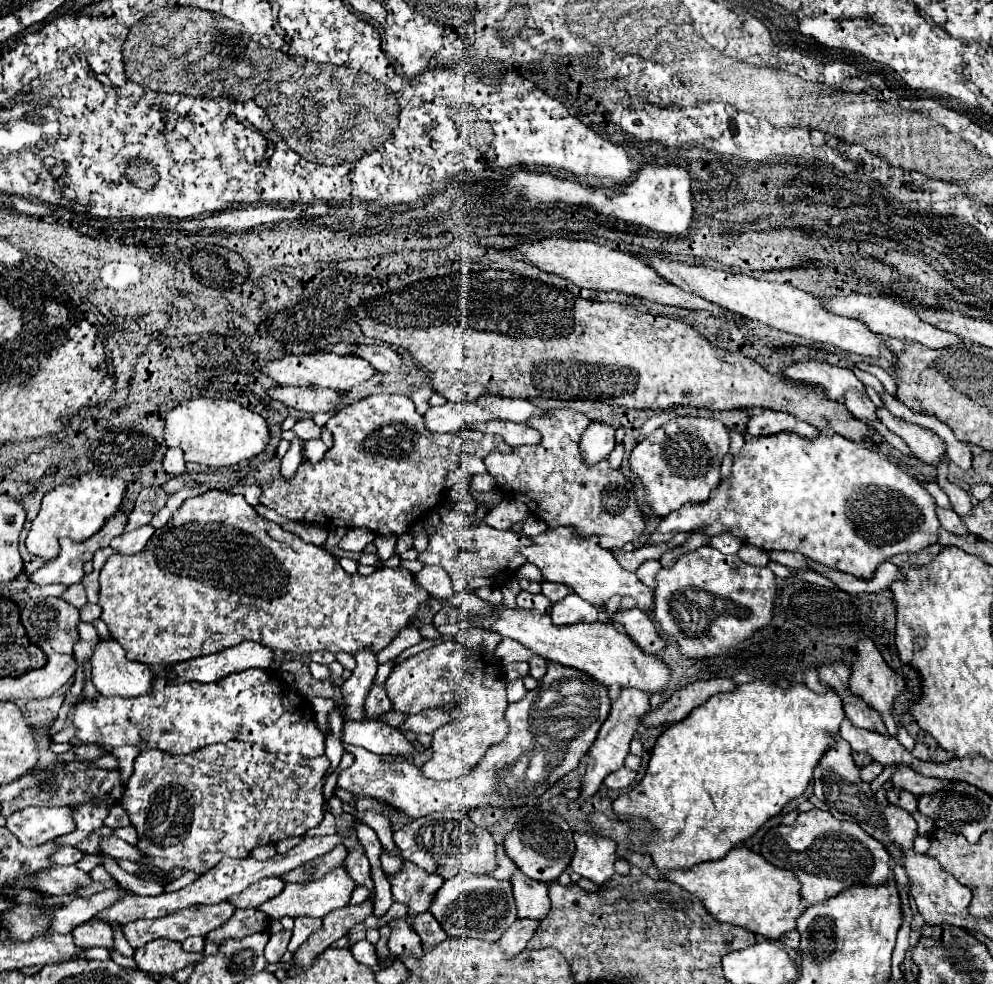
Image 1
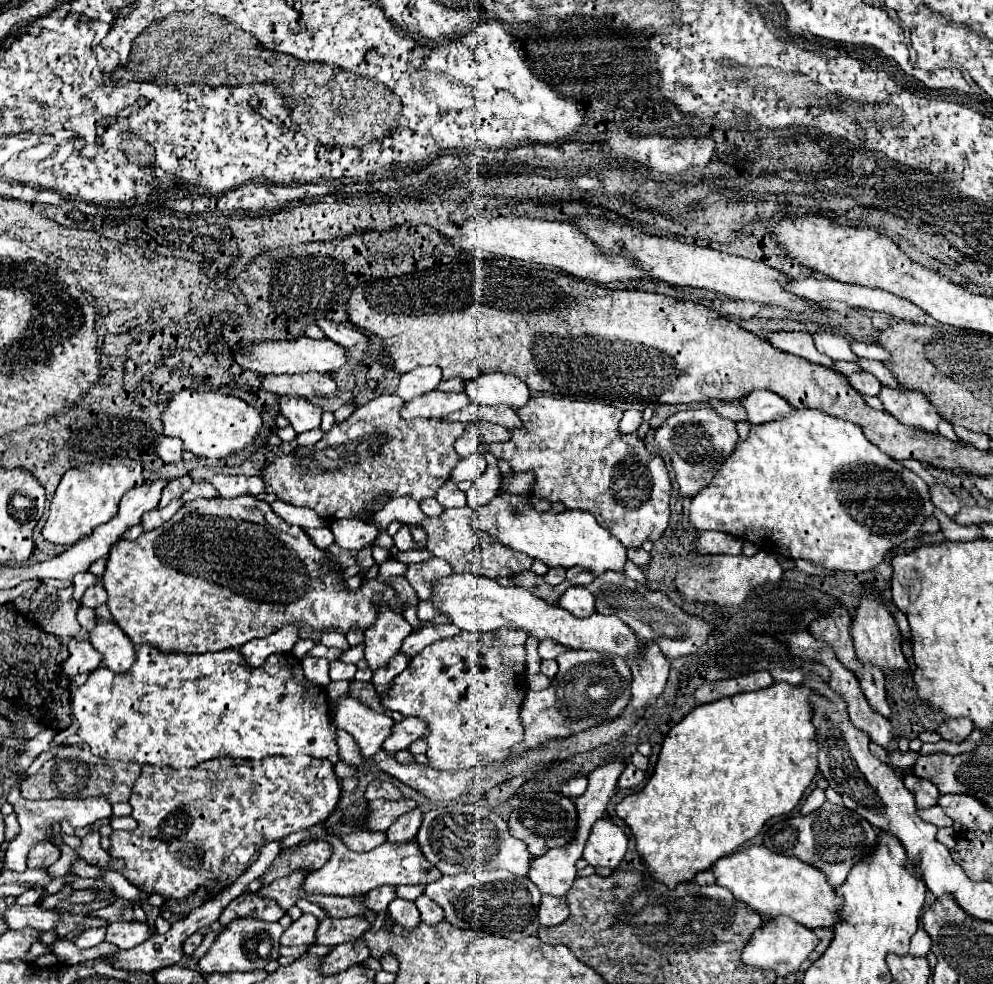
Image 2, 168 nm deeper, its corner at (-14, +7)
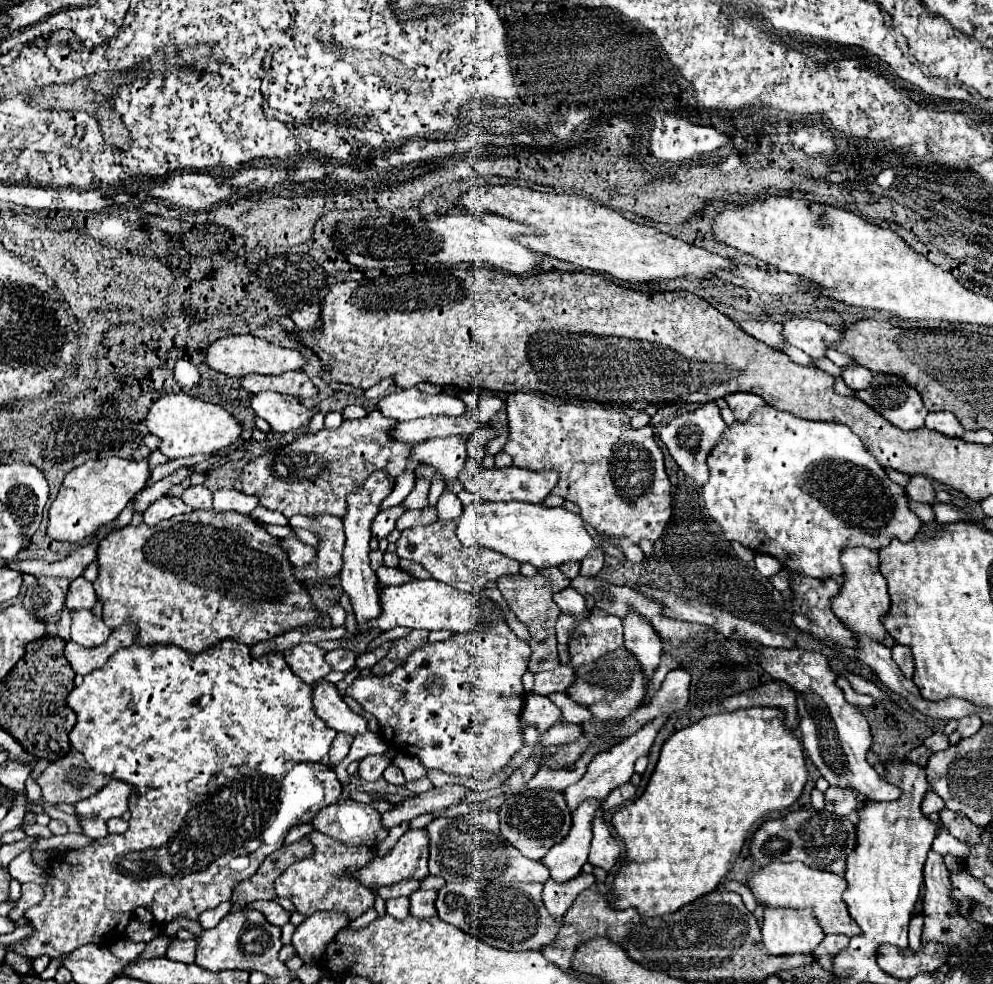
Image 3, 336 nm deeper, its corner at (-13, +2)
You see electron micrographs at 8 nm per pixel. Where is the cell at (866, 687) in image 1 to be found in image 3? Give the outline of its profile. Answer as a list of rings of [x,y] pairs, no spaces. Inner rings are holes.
[[[847,548],[841,554],[841,564],[845,570],[845,584],[841,586],[841,594],[833,598],[833,612],[855,636],[867,636],[875,642],[883,642],[885,638],[889,638],[883,626],[883,618],[885,614],[889,614],[889,594],[887,582],[879,572],[879,552],[865,548]]]

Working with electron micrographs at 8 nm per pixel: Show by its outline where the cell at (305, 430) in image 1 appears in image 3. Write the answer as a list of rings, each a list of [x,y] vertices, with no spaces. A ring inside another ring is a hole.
[[[259,392],[251,396],[251,408],[263,420],[267,420],[273,432],[293,432],[309,424],[315,410],[305,408],[295,396],[285,396],[277,392]]]

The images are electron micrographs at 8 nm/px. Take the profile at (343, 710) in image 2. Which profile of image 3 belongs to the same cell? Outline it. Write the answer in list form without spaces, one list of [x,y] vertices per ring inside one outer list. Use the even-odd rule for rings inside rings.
[[[319,682],[313,688],[313,706],[315,712],[321,720],[325,720],[325,724],[329,724],[329,728],[335,728],[337,732],[347,732],[353,738],[359,734],[369,732],[369,724],[363,716],[355,714],[339,696],[337,686],[329,684],[329,682]]]

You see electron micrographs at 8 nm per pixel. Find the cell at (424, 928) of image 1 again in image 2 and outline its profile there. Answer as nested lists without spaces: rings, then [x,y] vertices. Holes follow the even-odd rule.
[[[422,893],[414,903],[416,903],[416,907],[418,907],[418,911],[420,911],[420,919],[422,919],[424,923],[434,925],[434,923],[440,923],[440,921],[444,919],[442,907],[438,907],[438,903],[434,903],[434,901],[432,901],[430,897],[426,897],[424,893]]]

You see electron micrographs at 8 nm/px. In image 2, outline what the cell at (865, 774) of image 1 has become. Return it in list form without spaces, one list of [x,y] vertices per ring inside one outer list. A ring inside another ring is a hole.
[[[894,749],[892,753],[890,753],[890,765],[892,767],[896,767],[896,769],[912,769],[914,767],[914,761],[918,759],[918,753],[914,753],[914,751],[900,751],[900,749]]]

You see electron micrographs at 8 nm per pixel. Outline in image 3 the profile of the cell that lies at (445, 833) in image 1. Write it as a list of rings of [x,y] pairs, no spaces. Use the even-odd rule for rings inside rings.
[[[493,810],[469,812],[457,818],[435,818],[425,826],[429,834],[429,874],[441,876],[445,882],[467,880],[519,880],[519,882],[547,882],[549,870],[543,862],[525,858],[513,848],[499,830],[499,818]]]

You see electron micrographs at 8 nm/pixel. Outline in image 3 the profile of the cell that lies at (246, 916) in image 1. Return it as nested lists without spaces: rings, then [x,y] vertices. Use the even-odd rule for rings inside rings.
[[[269,900],[269,902],[253,902],[251,906],[247,906],[249,910],[259,910],[265,918],[267,918],[267,922],[271,922],[271,924],[275,924],[275,926],[285,926],[287,922],[289,922],[289,912],[287,910],[283,910],[281,908],[281,904],[277,902],[277,900]]]

